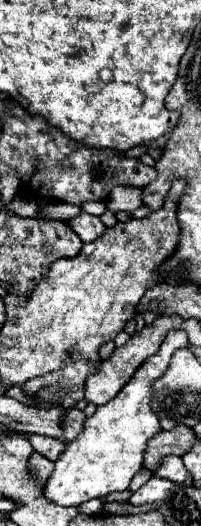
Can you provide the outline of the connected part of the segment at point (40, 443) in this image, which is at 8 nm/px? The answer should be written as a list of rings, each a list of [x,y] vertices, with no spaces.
[[[29,435],[29,441],[37,453],[41,453],[43,457],[47,457],[51,461],[55,461],[65,451],[65,445],[59,439],[51,439],[51,437],[43,437],[43,435]]]

